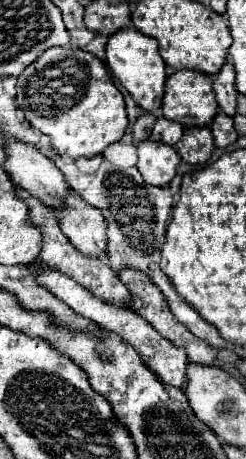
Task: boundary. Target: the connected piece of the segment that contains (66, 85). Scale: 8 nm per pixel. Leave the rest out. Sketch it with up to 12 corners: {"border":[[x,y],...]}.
{"border":[[51,47],[17,79],[25,119],[71,159],[121,141],[105,65]]}

